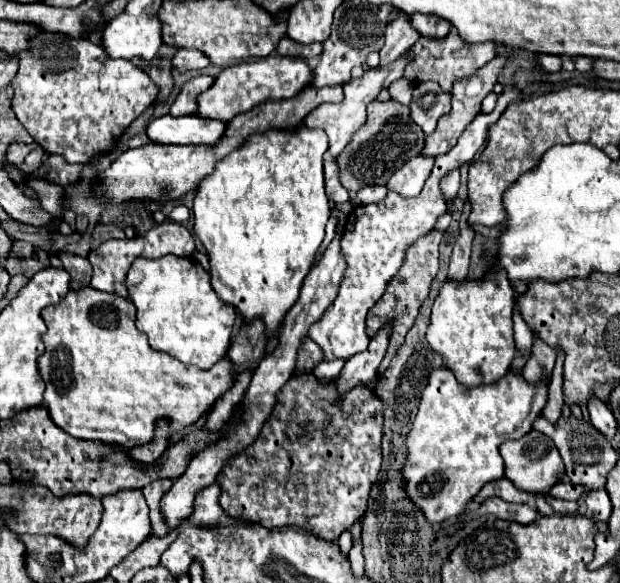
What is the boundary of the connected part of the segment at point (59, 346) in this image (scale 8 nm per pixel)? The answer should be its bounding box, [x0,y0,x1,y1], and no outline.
[38,287,234,449]

